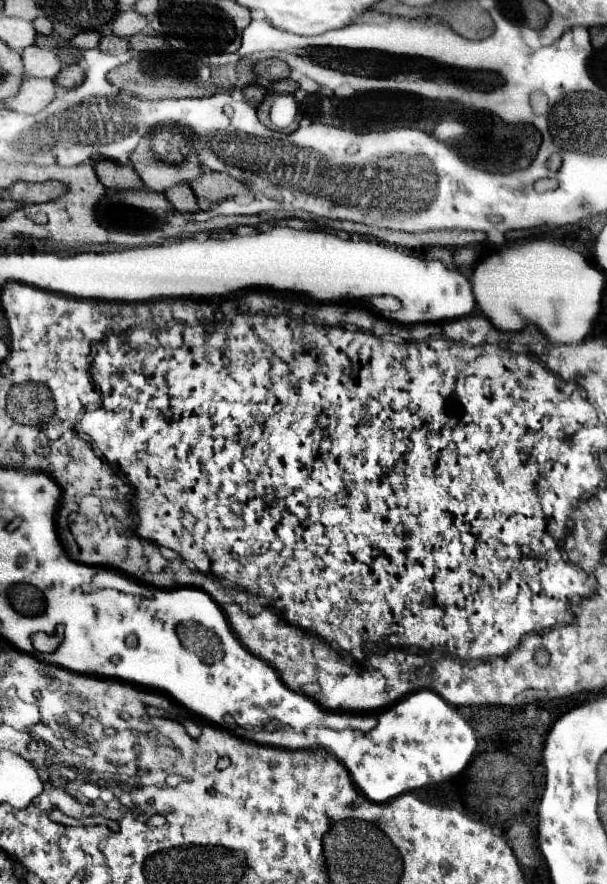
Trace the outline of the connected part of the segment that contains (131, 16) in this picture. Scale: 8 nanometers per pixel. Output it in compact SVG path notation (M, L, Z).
M128 9L124 13L120 13L112 25L112 31L114 35L122 35L122 37L132 37L136 35L138 31L142 31L144 27L148 25L148 17L140 15L138 11L134 9Z

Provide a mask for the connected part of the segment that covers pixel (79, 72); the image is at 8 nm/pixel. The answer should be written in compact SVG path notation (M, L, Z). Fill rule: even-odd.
M68 65L68 67L64 67L64 69L58 73L56 83L70 89L70 87L82 85L84 77L86 77L86 73L84 73L84 69L82 69L80 65Z

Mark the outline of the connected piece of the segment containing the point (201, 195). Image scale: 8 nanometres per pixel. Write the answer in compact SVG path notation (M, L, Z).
M204 171L200 177L196 177L190 183L190 187L196 193L198 207L204 211L210 209L212 203L216 203L220 199L246 193L246 187L242 183L238 183L236 179L232 179L226 173L216 173L216 171Z

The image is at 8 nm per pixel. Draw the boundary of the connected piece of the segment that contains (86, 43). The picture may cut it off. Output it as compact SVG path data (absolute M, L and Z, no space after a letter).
M84 31L84 33L78 33L70 43L78 49L94 49L94 47L98 47L100 37L102 35L98 31Z

